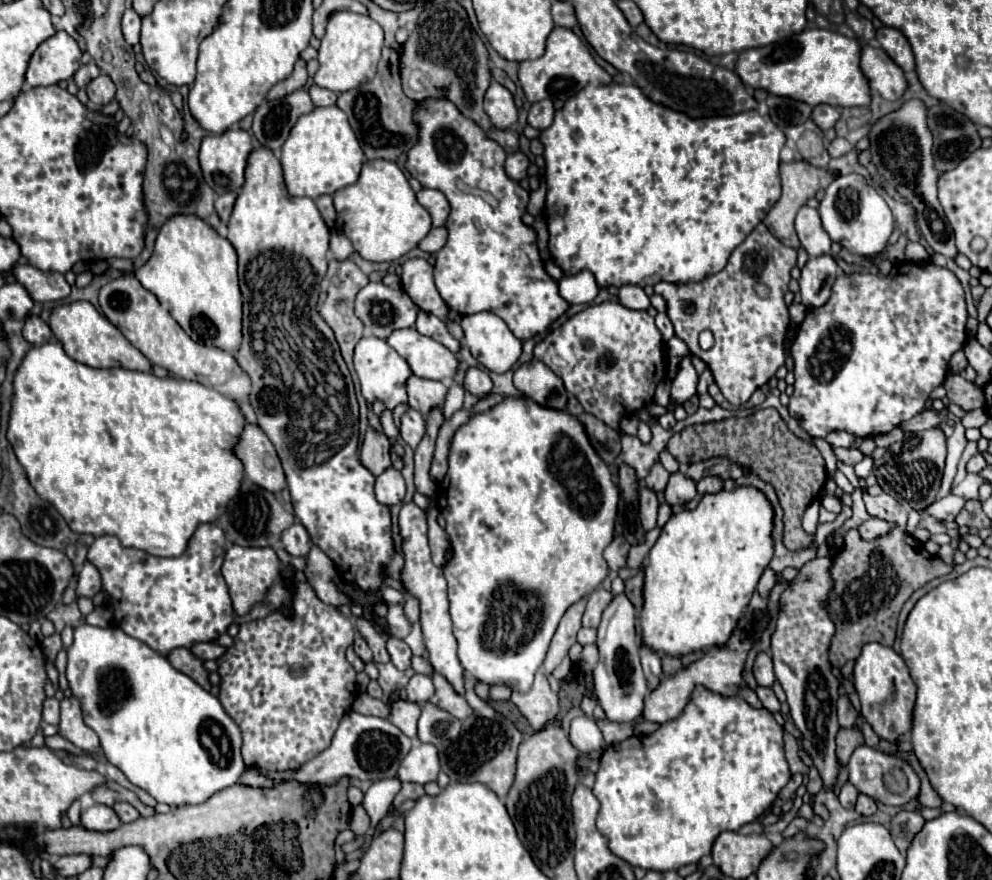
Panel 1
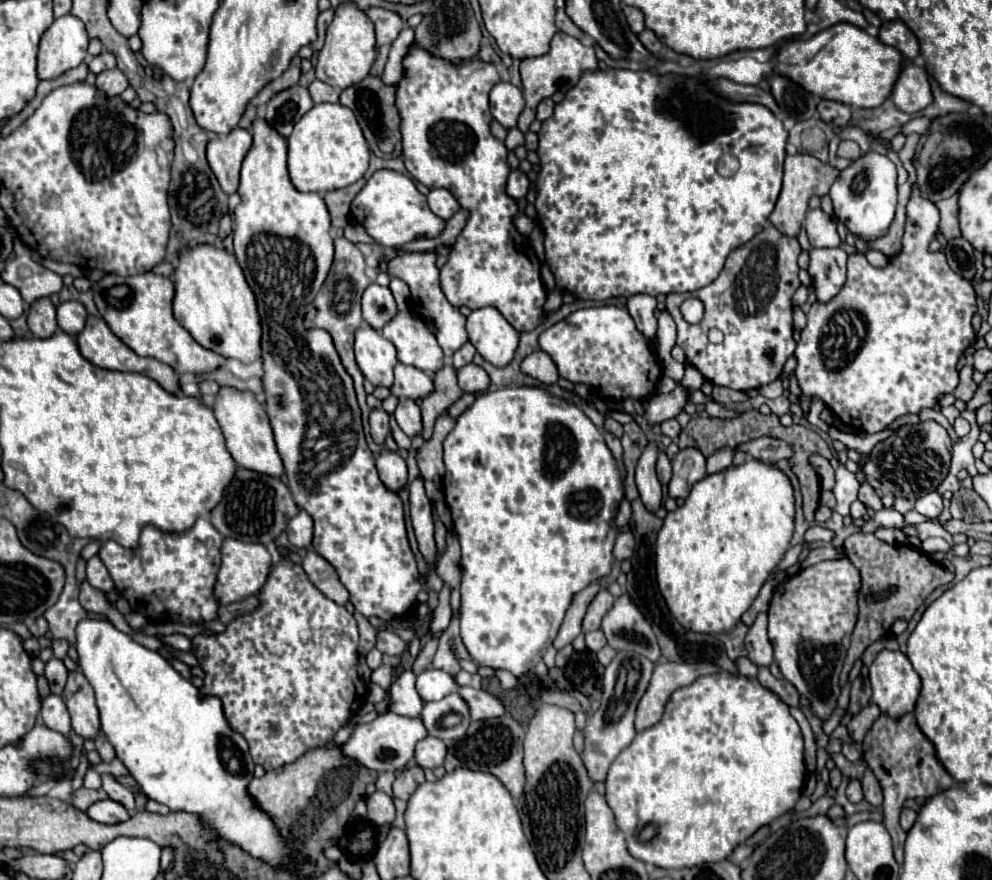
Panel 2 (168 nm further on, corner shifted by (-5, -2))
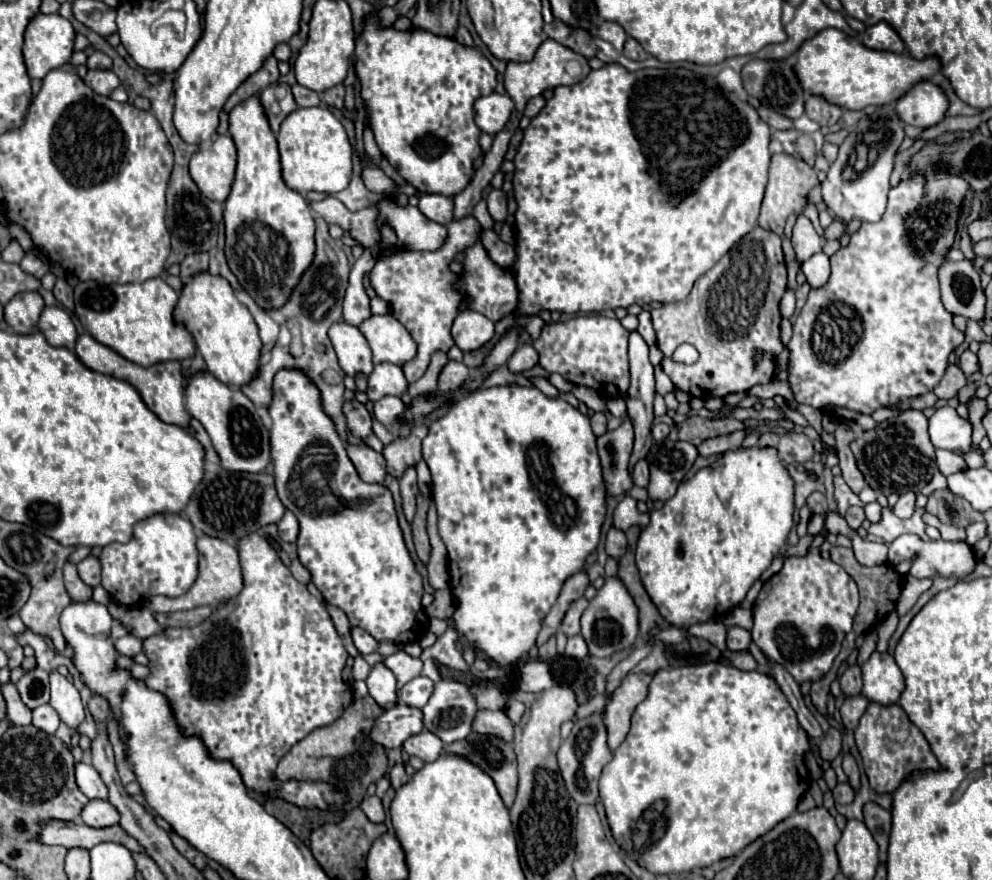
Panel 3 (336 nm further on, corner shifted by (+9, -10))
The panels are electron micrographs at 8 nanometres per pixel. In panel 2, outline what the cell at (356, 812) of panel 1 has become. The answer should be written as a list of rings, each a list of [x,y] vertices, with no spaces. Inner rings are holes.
[[[380,790],[366,796],[366,806],[368,806],[368,822],[372,822],[374,826],[392,824],[396,818],[396,808],[392,802],[392,796],[388,796]]]

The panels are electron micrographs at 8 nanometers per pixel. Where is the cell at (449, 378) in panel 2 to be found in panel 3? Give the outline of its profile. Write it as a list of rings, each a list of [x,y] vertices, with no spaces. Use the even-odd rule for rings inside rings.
[[[436,352],[432,356],[432,362],[430,362],[426,374],[420,380],[416,380],[414,384],[410,384],[408,394],[412,398],[416,398],[416,396],[434,396],[438,392],[438,376],[440,376],[440,372],[442,372],[446,362],[448,362],[446,354],[444,352]]]

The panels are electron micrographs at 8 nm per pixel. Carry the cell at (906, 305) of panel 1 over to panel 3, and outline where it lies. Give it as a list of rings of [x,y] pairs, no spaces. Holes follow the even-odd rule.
[[[938,170],[934,176],[940,176],[940,180],[914,176],[894,186],[888,192],[888,208],[882,220],[876,224],[862,224],[850,238],[850,244],[830,258],[832,274],[828,284],[810,290],[810,296],[794,322],[794,334],[786,344],[790,350],[788,384],[796,402],[810,404],[816,410],[826,410],[826,406],[832,404],[860,414],[872,414],[874,410],[896,406],[902,400],[924,396],[942,380],[948,366],[948,354],[964,342],[964,334],[952,324],[954,314],[950,314],[940,300],[938,266],[944,262],[944,254],[954,242],[956,216],[952,214],[958,212],[960,200],[968,192],[968,184],[960,176],[950,176],[946,170]],[[936,202],[942,204],[940,212],[946,214],[946,222],[952,222],[952,228],[942,226],[942,234],[928,240],[924,248],[914,248],[918,252],[910,252],[912,238],[906,220],[912,214],[920,214],[924,204],[930,210]]]

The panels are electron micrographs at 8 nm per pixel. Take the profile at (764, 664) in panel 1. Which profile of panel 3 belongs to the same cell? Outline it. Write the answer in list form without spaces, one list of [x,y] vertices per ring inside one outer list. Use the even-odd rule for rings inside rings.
[[[730,628],[728,630],[728,650],[730,652],[742,652],[742,650],[748,650],[750,648],[750,632],[744,630],[744,628]]]

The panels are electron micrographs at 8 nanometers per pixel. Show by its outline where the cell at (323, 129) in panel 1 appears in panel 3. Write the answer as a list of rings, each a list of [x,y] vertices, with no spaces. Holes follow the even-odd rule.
[[[324,106],[298,108],[284,122],[278,132],[278,150],[282,164],[282,178],[288,188],[296,192],[324,192],[336,194],[344,190],[352,176],[352,144],[342,122]]]

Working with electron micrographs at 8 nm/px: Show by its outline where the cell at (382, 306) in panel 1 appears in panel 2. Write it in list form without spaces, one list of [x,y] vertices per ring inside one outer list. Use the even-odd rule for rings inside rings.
[[[370,284],[362,296],[362,318],[376,330],[382,328],[388,320],[396,316],[398,308],[390,288],[382,288],[378,284]]]

